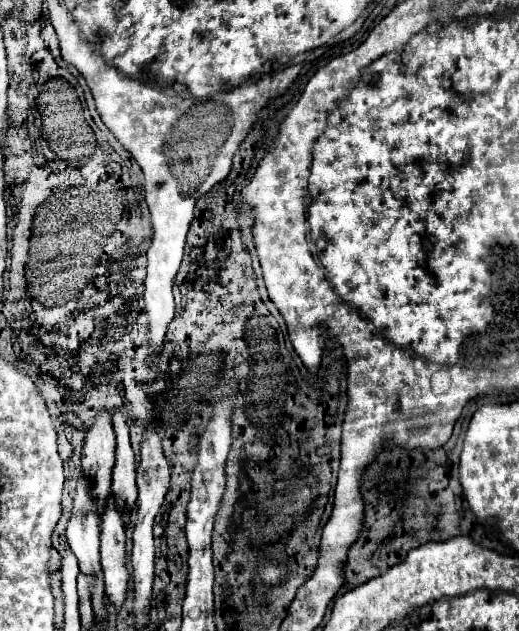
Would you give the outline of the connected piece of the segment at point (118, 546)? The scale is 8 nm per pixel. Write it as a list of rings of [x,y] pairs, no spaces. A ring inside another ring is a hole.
[[[109,498],[105,514],[101,516],[101,566],[105,574],[105,594],[115,610],[121,610],[129,590],[125,552],[123,518],[115,506],[115,500]]]

